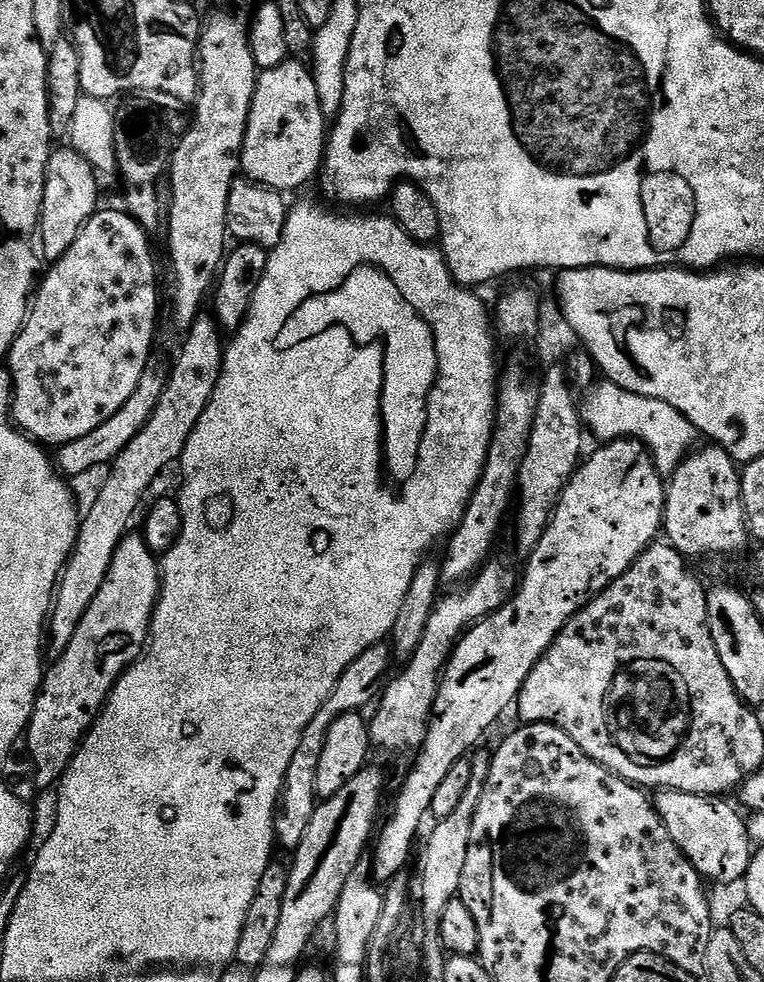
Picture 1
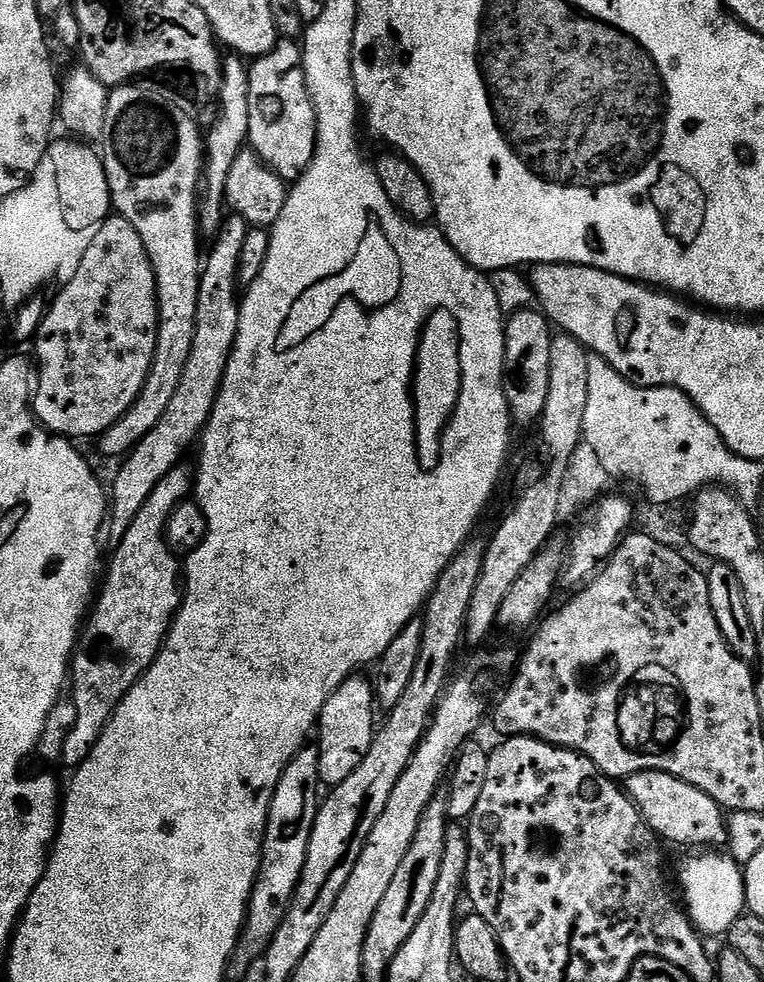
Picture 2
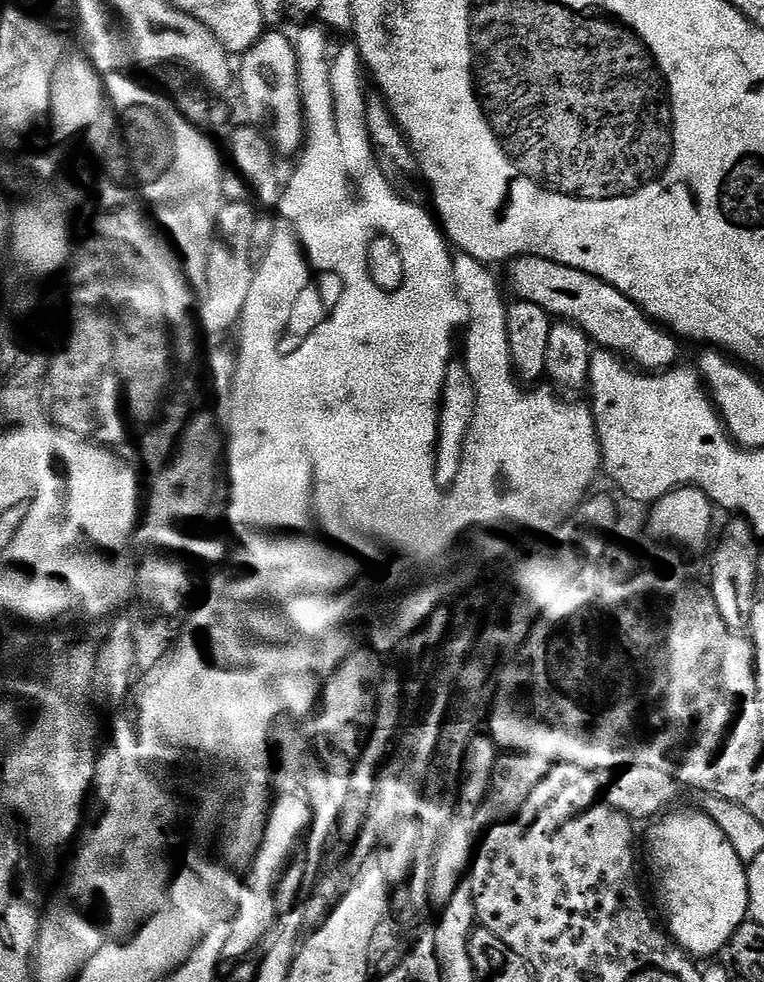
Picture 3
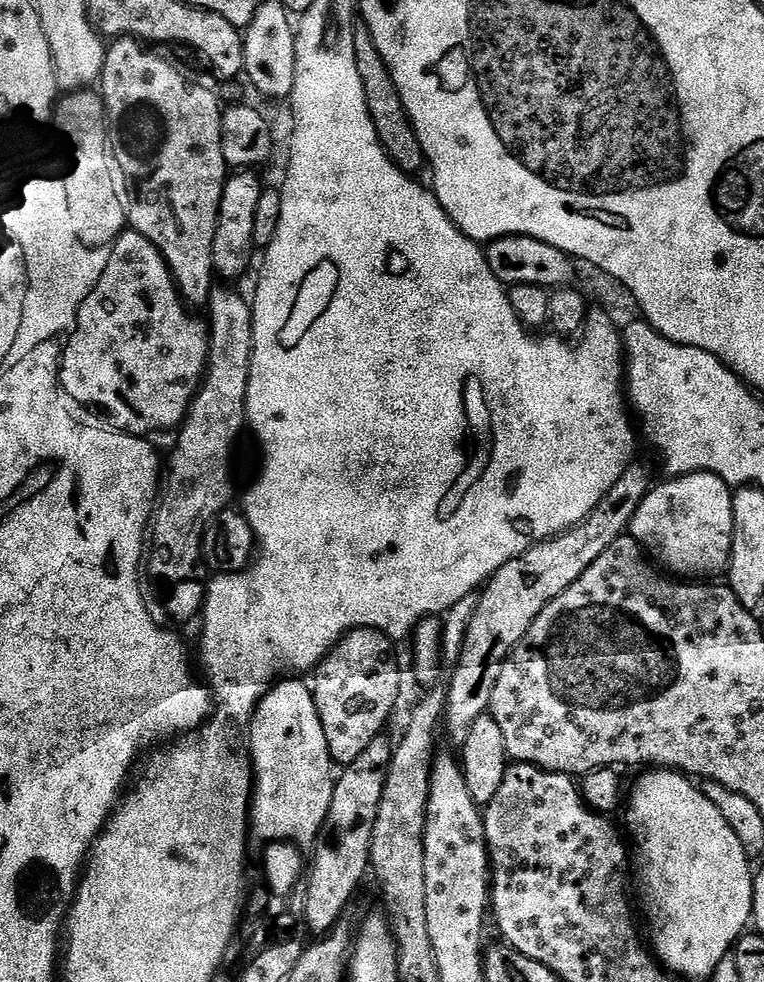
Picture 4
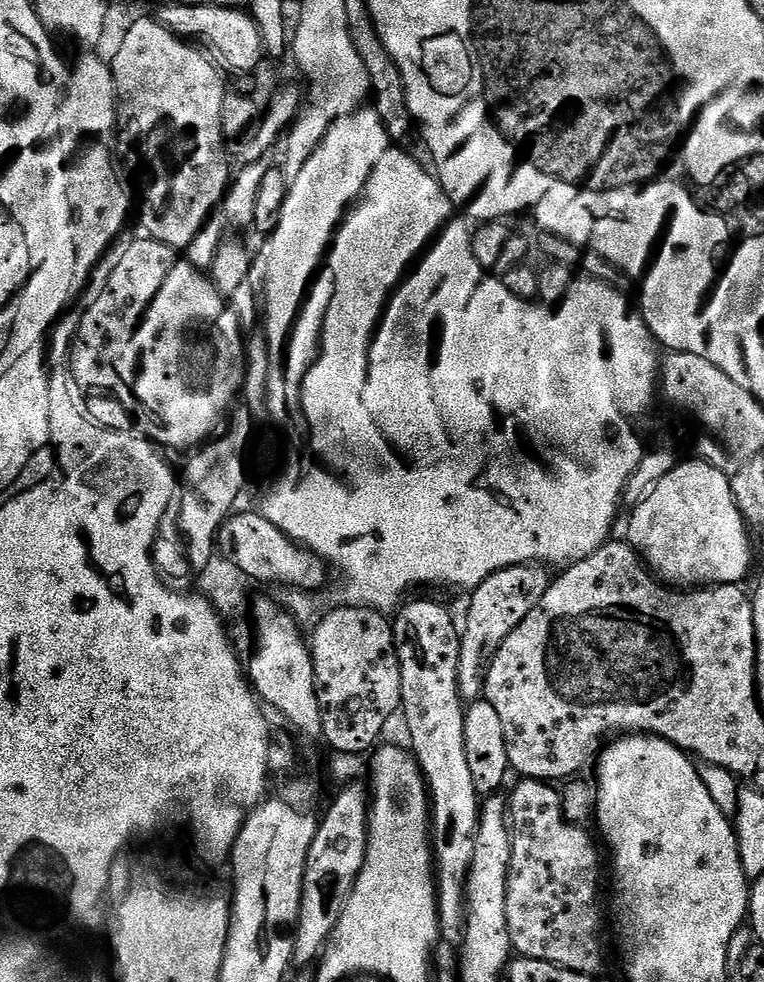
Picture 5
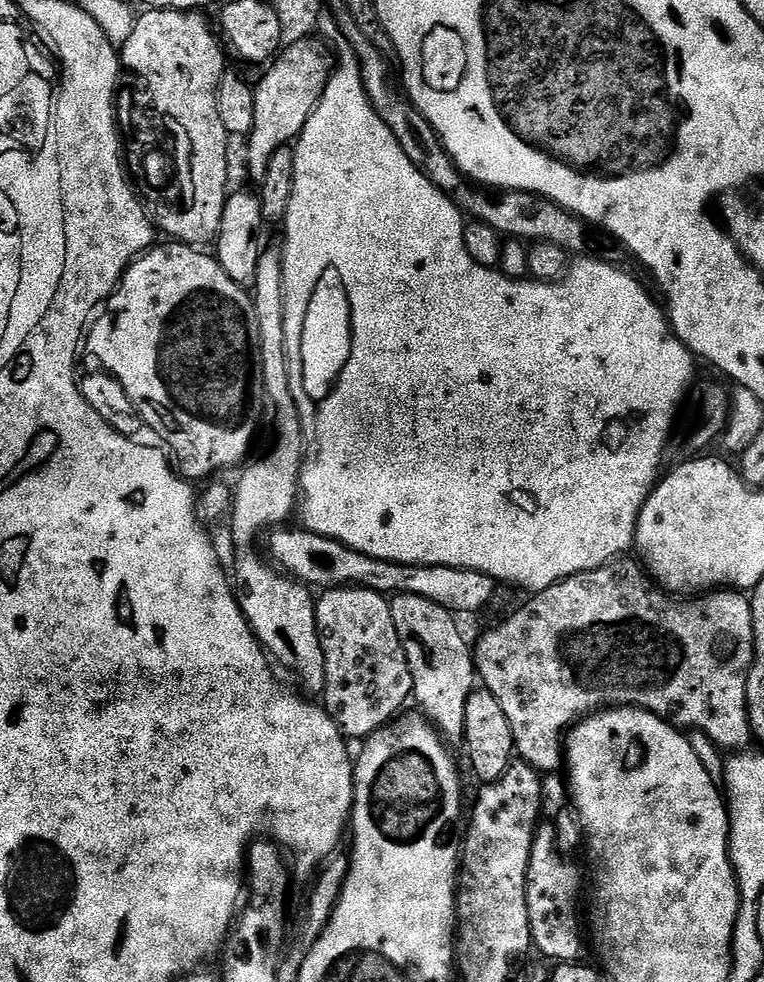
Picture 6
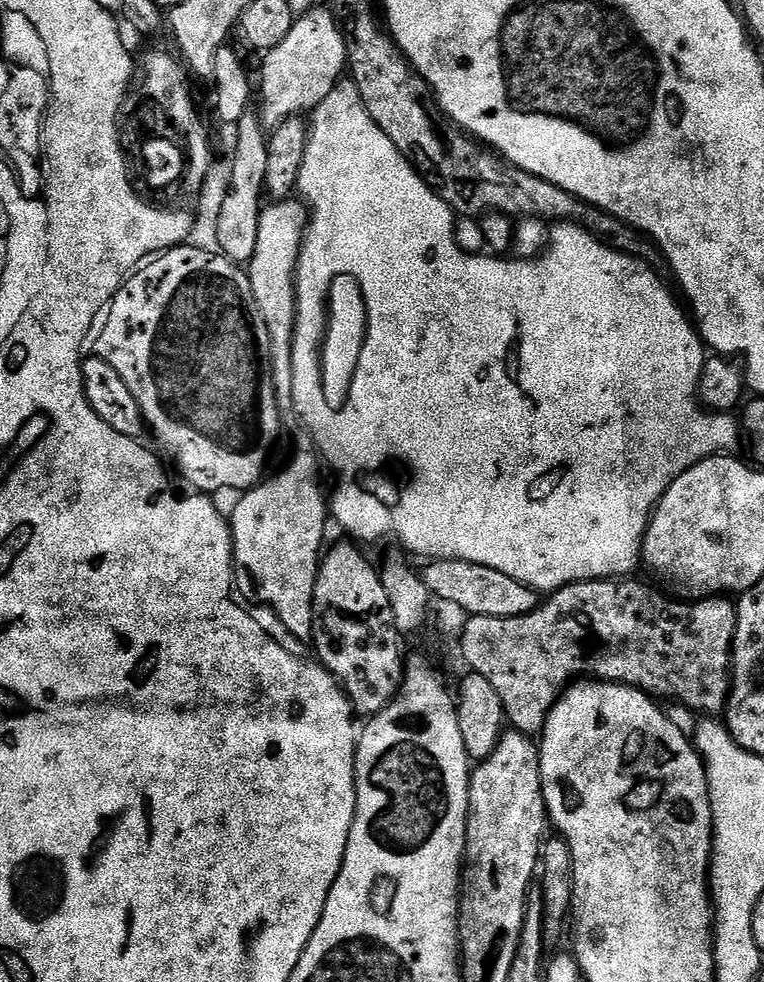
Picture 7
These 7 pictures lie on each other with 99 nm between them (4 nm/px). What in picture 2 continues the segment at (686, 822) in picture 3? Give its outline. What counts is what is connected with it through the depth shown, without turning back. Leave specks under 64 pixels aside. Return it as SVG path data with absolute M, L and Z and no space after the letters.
M700 854L680 872L680 884L684 887L682 900L692 923L705 937L731 933L736 921L746 912L744 899L744 873L728 854Z

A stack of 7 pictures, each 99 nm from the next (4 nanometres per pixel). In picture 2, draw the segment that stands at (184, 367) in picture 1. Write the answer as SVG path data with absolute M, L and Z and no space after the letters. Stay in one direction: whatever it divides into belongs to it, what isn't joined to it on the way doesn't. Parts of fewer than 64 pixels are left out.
M229 215L211 241L212 253L209 256L207 253L200 274L194 350L190 350L190 362L186 362L182 383L174 394L174 402L170 402L166 414L162 414L162 422L158 422L158 426L154 426L154 430L142 438L140 445L128 453L112 488L110 484L110 528L112 524L113 541L120 541L126 534L130 522L134 522L138 510L142 510L146 498L150 498L158 482L162 482L162 478L166 478L166 474L170 474L170 470L177 468L183 461L180 459L184 451L201 439L208 419L212 416L220 389L224 386L226 366L230 362L238 334L241 301L238 292L236 296L236 288L242 245L246 242L249 227L241 216Z

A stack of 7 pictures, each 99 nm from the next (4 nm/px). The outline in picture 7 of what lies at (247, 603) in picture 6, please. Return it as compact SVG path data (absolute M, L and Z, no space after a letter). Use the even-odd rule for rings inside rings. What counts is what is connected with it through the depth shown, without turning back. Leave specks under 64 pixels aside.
M296 198L272 202L269 205L269 208L267 205L261 211L258 246L246 271L250 286L254 286L254 298L258 298L258 310L262 310L268 327L273 330L292 330L296 327L296 264L300 261L300 248L304 244L310 213ZM311 455L294 457L288 468L282 469L277 476L269 475L255 488L247 489L239 511L236 512L236 525L232 529L235 591L239 595L241 592L246 599L253 600L256 604L273 608L281 626L300 640L307 636L309 639L314 632L314 586L316 575L320 573L322 549L325 547L324 531L330 525L330 500L326 492L324 496L324 488L320 485L322 461L319 455Z

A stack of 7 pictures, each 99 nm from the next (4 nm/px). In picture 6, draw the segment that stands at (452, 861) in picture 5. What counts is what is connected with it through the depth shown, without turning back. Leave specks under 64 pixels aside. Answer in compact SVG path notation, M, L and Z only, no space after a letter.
M396 594L390 600L394 630L398 630L400 645L406 650L406 658L412 675L412 696L414 704L421 708L423 719L427 720L449 745L459 745L464 739L466 726L466 698L477 687L478 673L473 649L464 641L460 628L456 625L457 617L447 612L442 606L430 602L426 598Z

